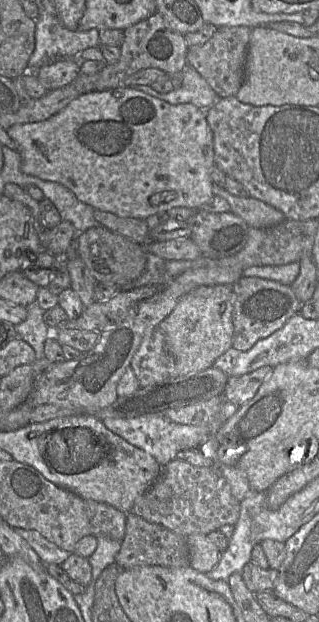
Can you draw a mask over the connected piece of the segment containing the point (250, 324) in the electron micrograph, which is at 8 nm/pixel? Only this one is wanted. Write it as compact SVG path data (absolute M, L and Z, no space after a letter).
M242 276L231 286L234 292L232 347L242 352L249 350L257 341L282 328L287 320L300 313L303 305L290 285L277 281Z

